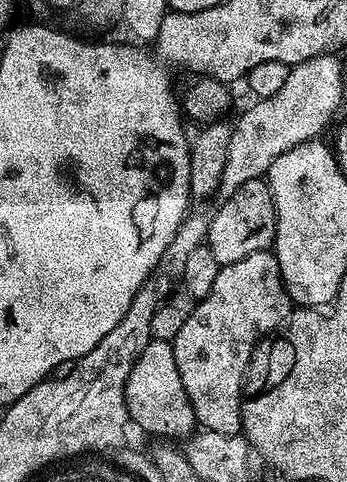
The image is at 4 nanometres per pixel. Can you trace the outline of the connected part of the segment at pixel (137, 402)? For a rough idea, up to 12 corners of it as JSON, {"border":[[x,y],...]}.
{"border":[[168,340],[127,378],[130,421],[181,442],[198,427]]}

